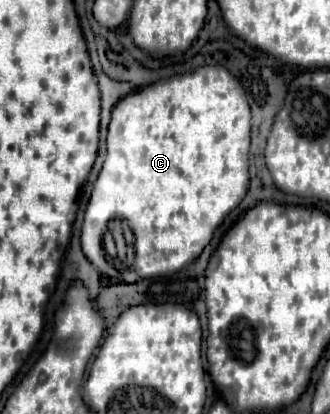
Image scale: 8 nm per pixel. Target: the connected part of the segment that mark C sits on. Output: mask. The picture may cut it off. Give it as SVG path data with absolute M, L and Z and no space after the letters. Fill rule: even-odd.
M212 65L158 81L116 103L106 145L106 161L84 213L82 251L86 259L112 283L136 283L140 279L172 275L200 257L218 225L234 207L240 205L248 191L250 107L246 93L224 67ZM114 219L128 221L136 239L136 257L130 269L118 271L112 261L106 261L102 251L102 237L108 223Z

